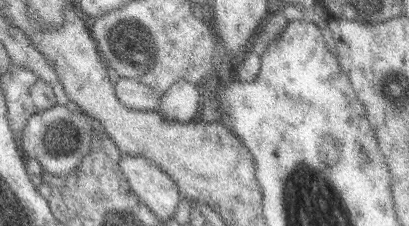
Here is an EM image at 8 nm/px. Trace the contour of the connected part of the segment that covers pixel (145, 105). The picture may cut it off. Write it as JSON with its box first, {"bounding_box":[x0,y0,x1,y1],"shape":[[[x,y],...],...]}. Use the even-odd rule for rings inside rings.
{"bounding_box":[113,77,159,112],"shape":[[[118,77],[113,89],[118,102],[126,108],[142,112],[156,110],[159,94],[136,79]]]}

